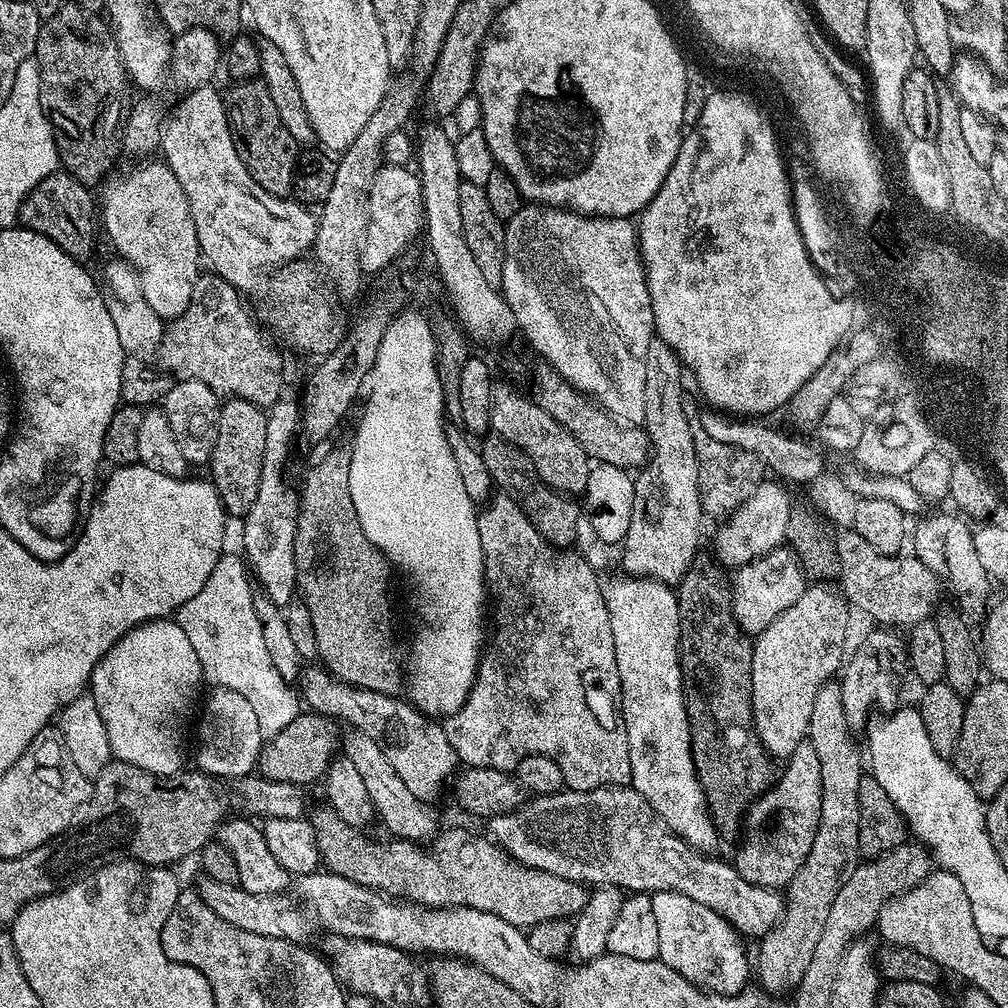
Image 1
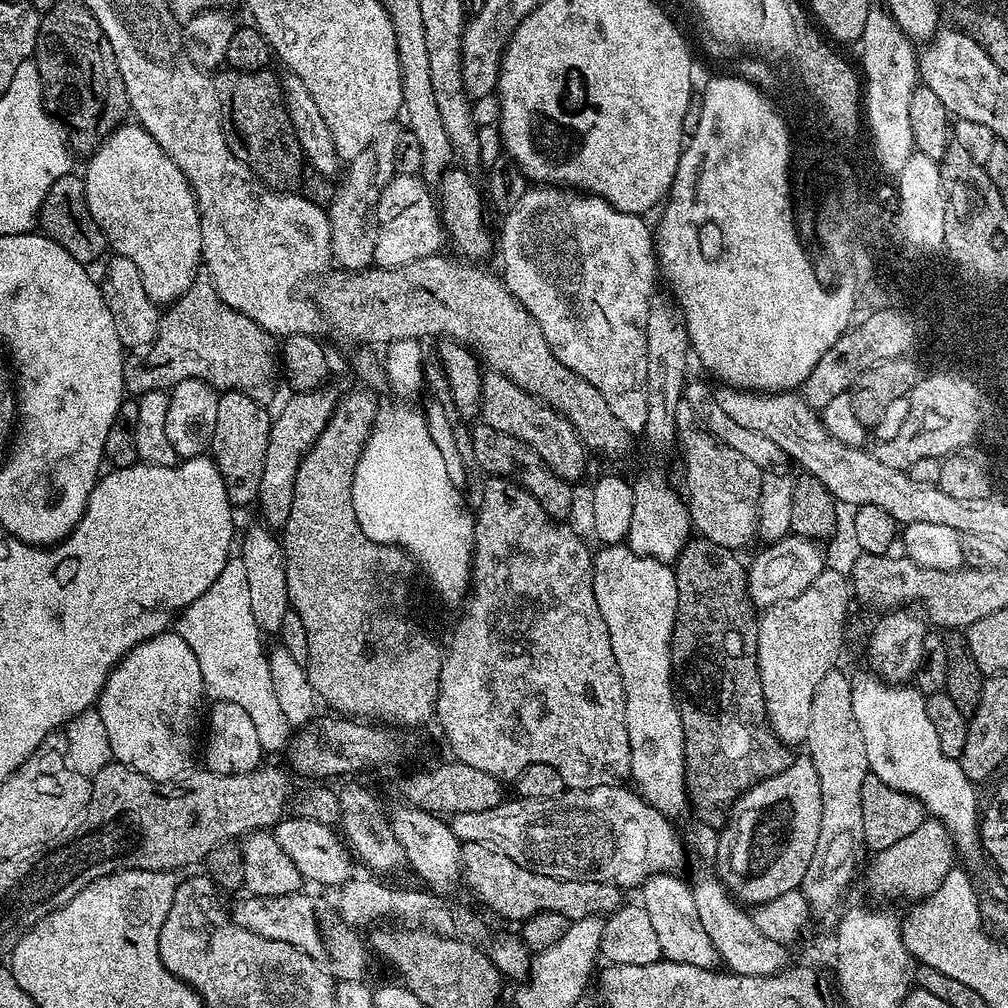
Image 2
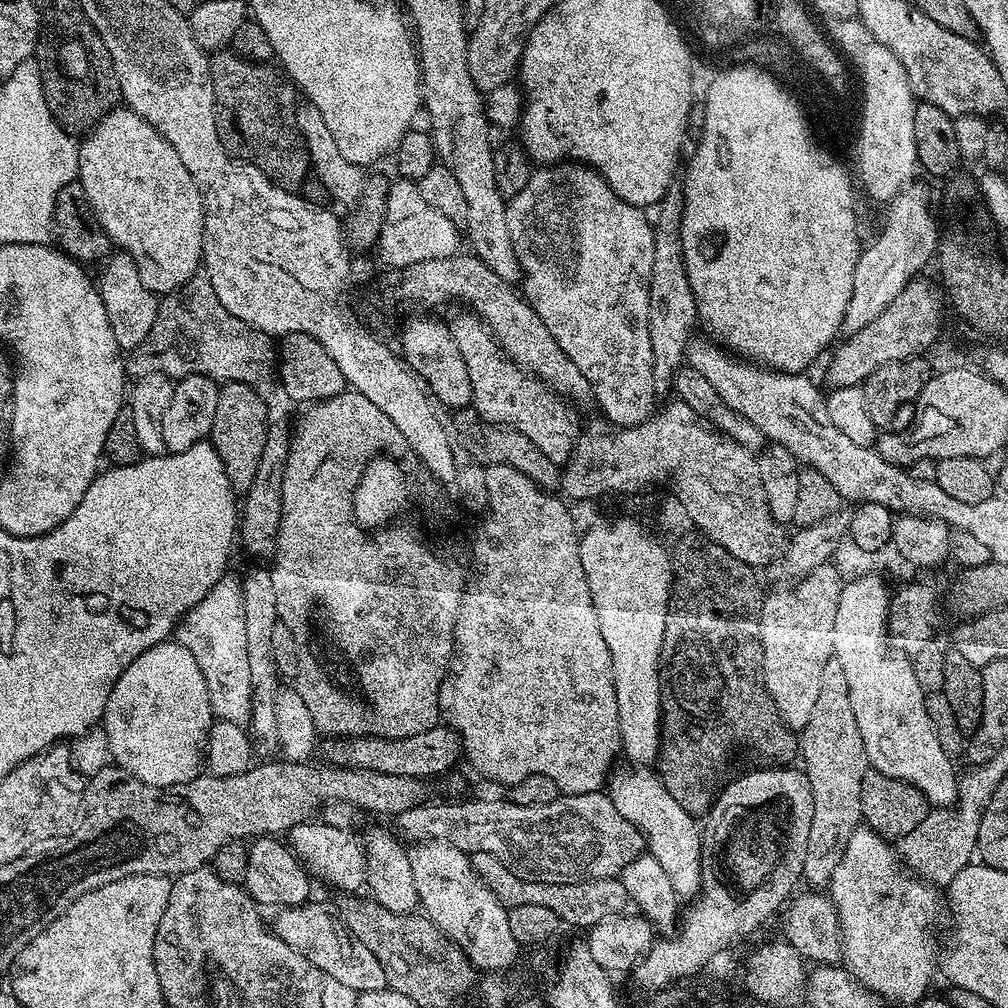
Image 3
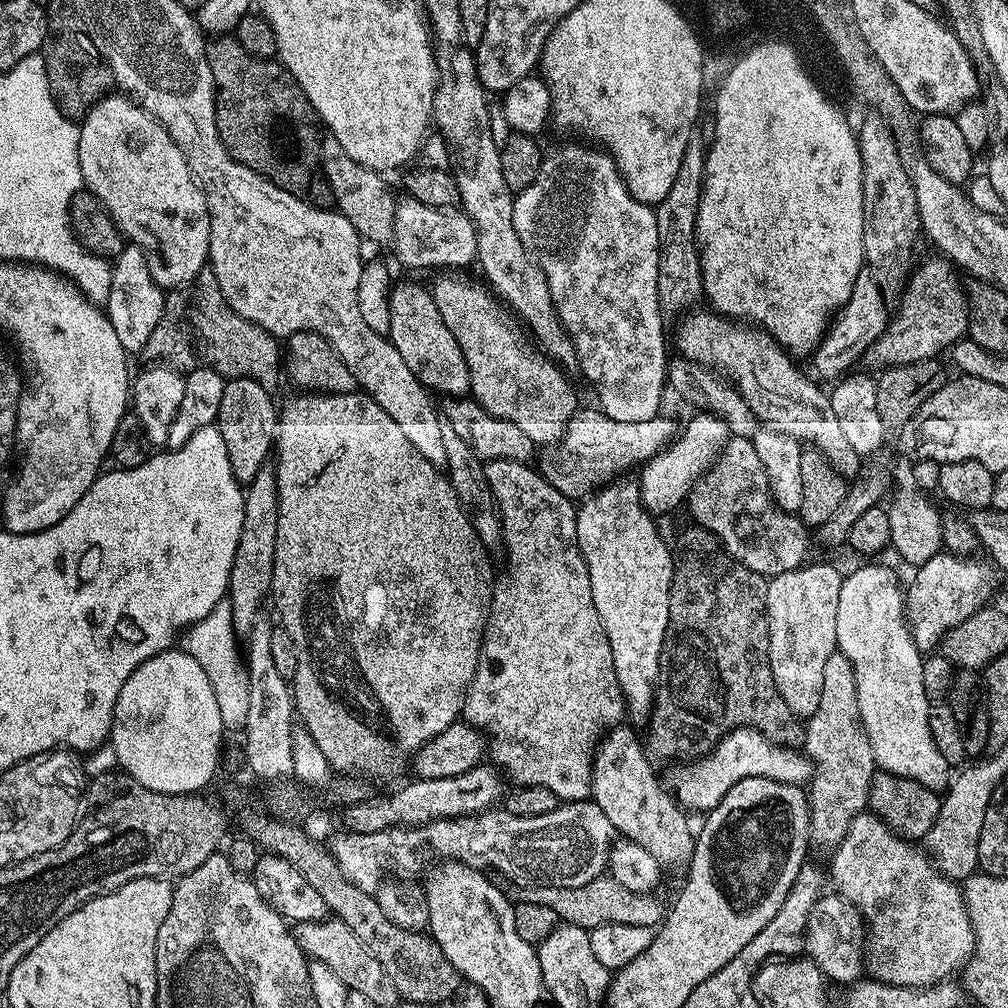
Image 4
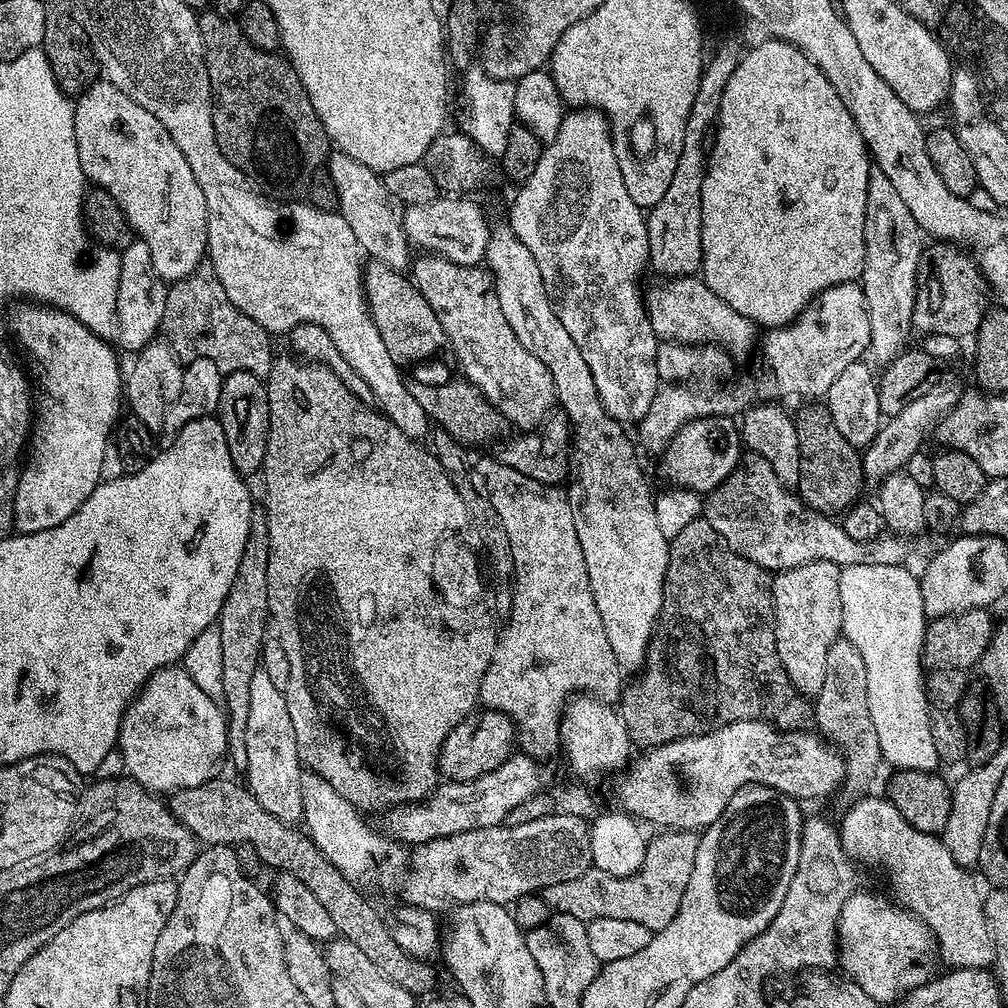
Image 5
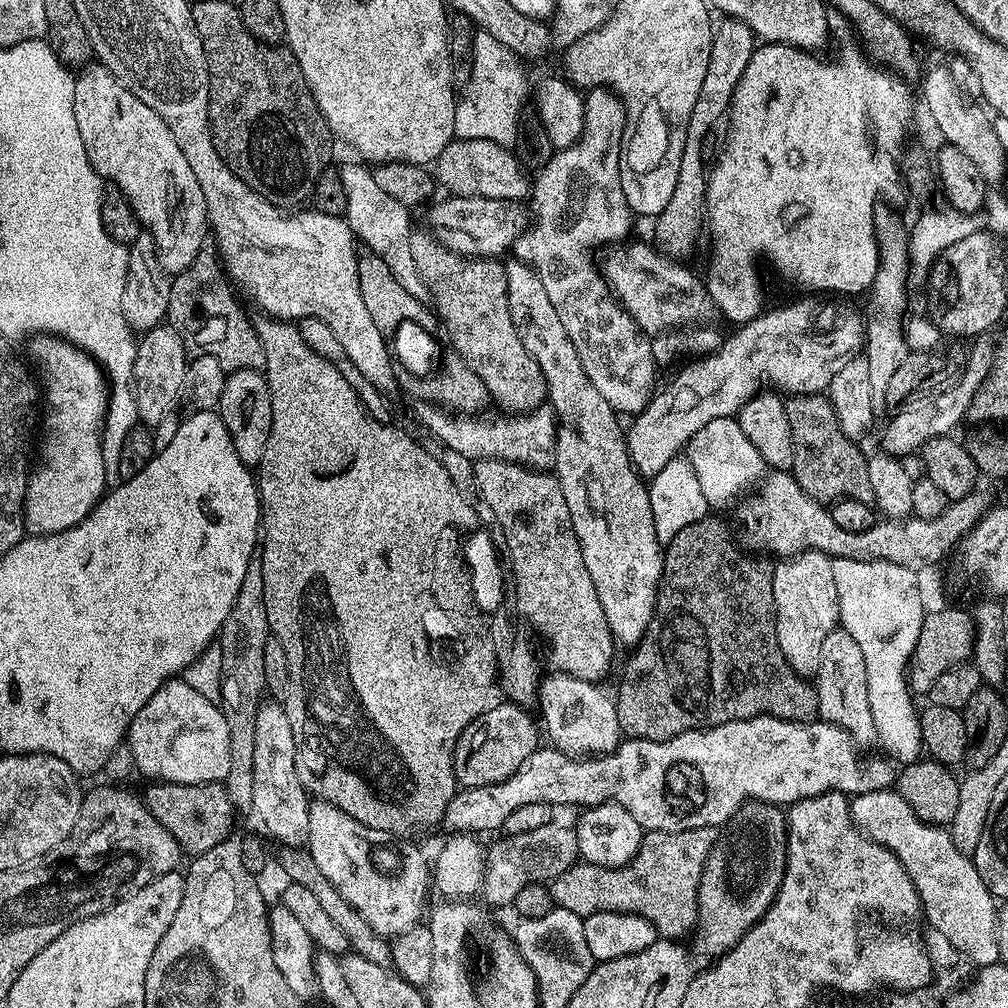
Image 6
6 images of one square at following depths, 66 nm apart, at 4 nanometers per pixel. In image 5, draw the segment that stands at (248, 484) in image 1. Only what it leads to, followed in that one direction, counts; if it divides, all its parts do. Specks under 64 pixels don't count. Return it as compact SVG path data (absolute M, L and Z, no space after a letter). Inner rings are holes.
M229 372L224 377L218 419L230 446L230 462L245 478L259 473L266 458L268 441L268 389L265 381L249 372Z

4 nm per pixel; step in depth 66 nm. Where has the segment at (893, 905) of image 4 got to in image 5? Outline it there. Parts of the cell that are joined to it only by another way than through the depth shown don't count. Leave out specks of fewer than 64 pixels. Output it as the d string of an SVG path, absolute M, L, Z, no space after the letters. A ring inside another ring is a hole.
M883 795L868 796L860 800L841 820L838 820L840 841L844 853L857 865L873 864L884 871L888 884L892 887L891 895L897 905L911 911L912 915L920 917L931 930L936 940L938 956L946 965L955 968L987 969L995 961L996 946L992 943L992 932L988 928L988 919L984 913L982 892L976 889L976 880L973 873L967 868L958 866L954 858L950 858L950 850L946 850L943 839L939 835L914 830L902 814Z

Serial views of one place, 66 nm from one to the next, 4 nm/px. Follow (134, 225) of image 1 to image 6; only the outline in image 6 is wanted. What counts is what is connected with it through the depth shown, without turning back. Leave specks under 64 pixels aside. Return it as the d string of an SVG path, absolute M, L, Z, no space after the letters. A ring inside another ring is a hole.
M92 62L83 69L81 76L75 77L74 86L74 118L78 118L78 134L82 134L82 142L86 146L86 158L90 158L90 166L109 185L115 186L128 199L134 214L140 220L140 227L148 232L156 243L156 253L164 271L169 274L185 272L198 258L198 254L206 247L210 236L206 198L202 198L202 186L198 186L198 178L194 178L194 170L182 154L178 142L174 142L174 134L170 134L170 126L146 106L110 70L99 62Z

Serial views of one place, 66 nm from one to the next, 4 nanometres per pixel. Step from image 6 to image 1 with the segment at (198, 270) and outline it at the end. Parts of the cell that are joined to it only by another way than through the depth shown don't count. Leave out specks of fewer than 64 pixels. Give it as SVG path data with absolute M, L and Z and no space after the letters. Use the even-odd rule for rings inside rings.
M200 275L194 286L192 304L186 306L186 310L177 320L171 321L165 327L166 350L161 351L148 363L135 358L125 359L122 366L121 401L137 406L152 406L163 401L164 395L178 382L193 380L206 382L206 386L210 386L210 390L214 390L221 398L245 400L265 410L277 404L282 398L283 392L280 391L284 388L284 360L280 357L281 349L271 339L268 341L264 337L265 329L260 329L248 317L247 310L239 304L240 296L241 293L230 282L226 282L223 276Z

